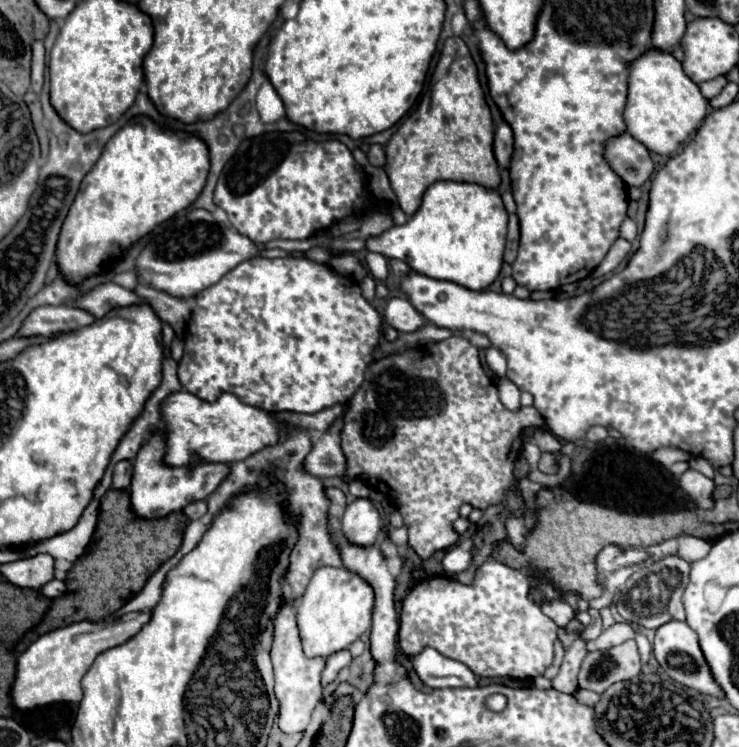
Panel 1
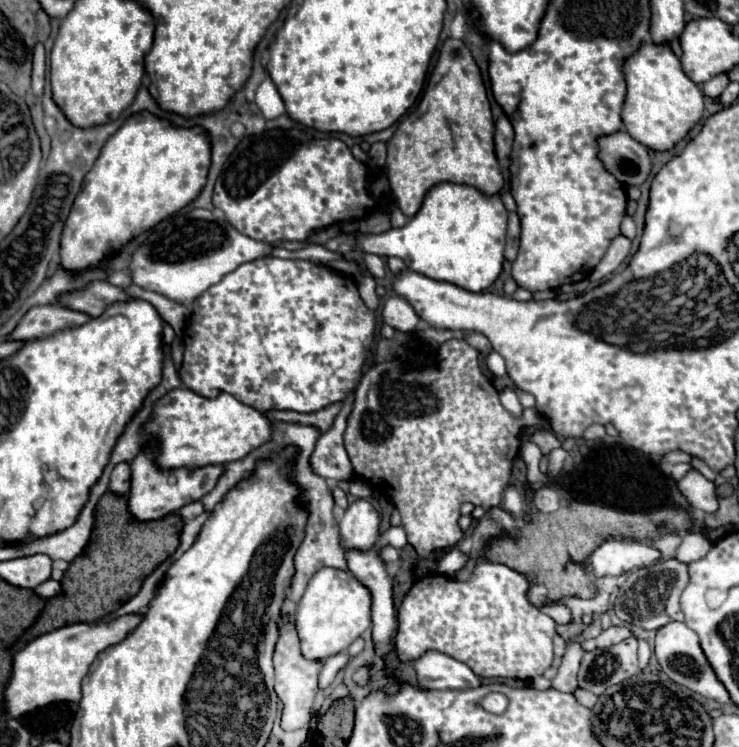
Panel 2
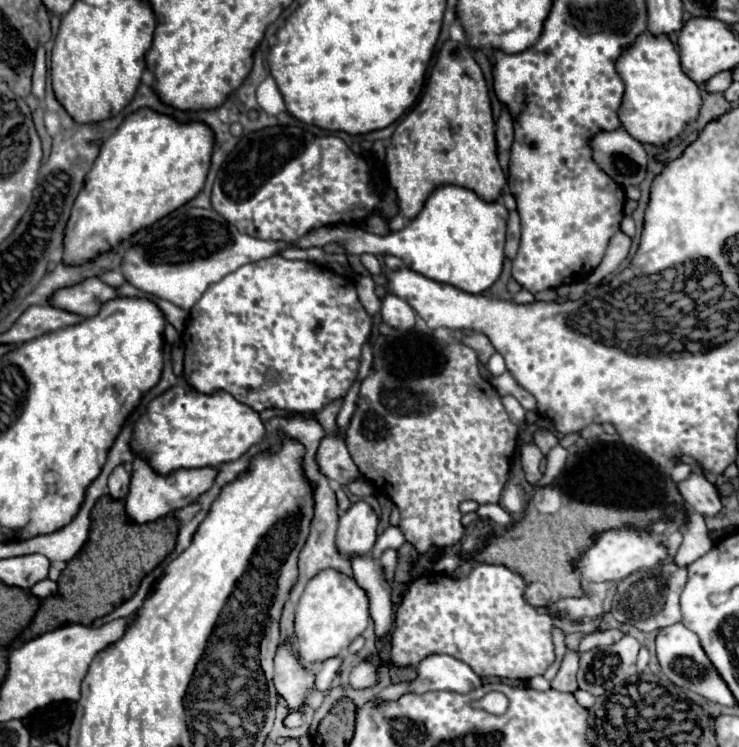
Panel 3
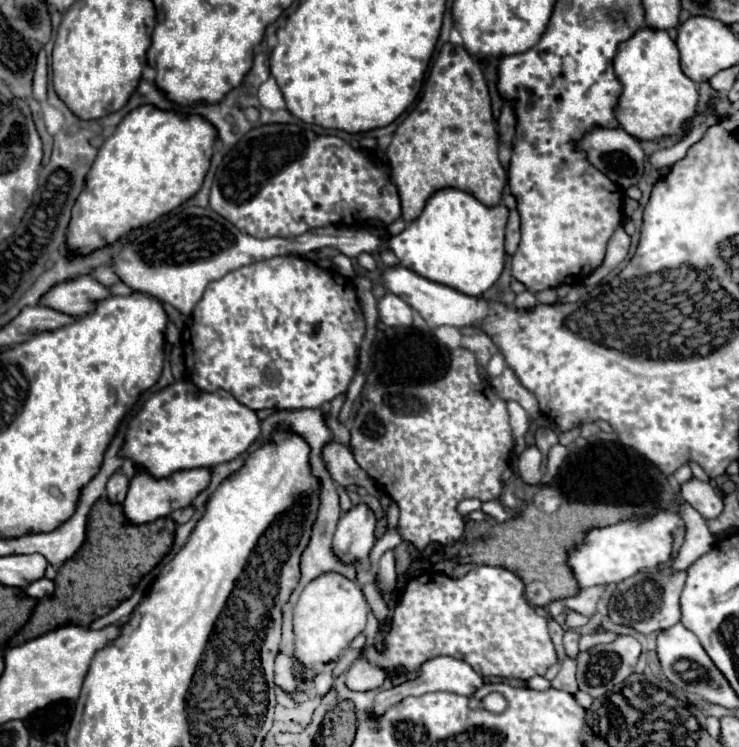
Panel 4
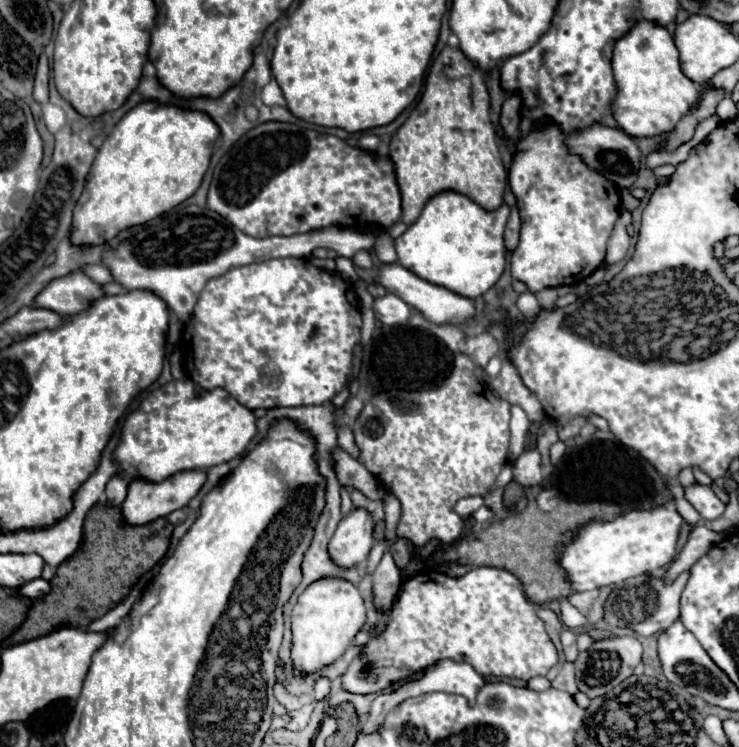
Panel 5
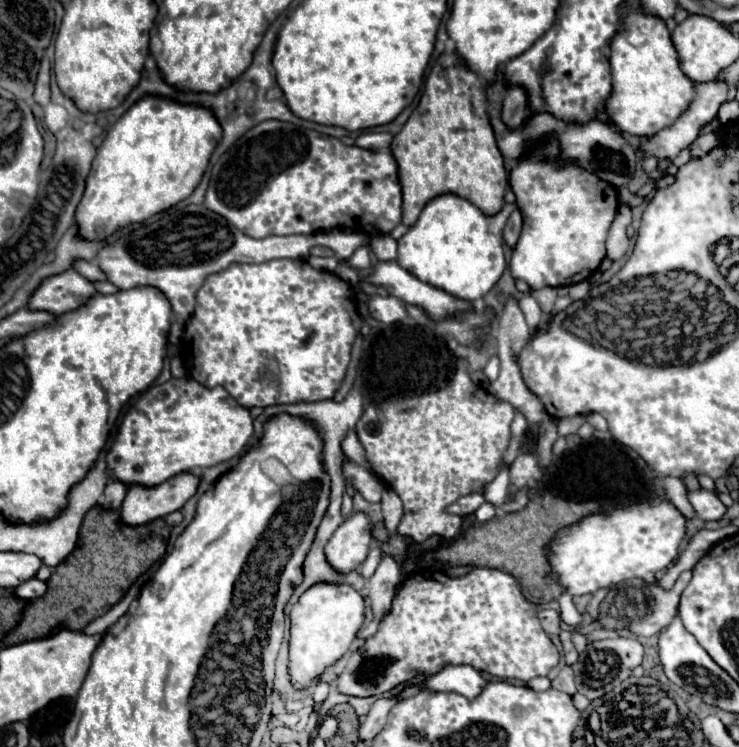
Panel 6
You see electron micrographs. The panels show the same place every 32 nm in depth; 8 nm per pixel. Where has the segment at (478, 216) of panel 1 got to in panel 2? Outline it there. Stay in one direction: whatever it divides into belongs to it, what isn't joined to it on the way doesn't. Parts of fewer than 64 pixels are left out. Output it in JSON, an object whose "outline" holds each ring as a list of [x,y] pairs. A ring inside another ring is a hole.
{"outline":[[[440,182],[428,190],[418,214],[402,228],[390,228],[378,236],[358,236],[358,250],[382,258],[402,258],[418,274],[452,282],[470,292],[482,292],[502,272],[506,220],[508,212],[500,196],[488,196],[468,184]]]}

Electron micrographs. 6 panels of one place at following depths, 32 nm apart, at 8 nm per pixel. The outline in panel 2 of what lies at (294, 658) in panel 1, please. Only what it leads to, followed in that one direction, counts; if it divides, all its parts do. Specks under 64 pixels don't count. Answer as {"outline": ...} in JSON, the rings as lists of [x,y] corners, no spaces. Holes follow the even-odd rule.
{"outline":[[[286,614],[280,616],[278,620],[278,642],[274,648],[274,670],[276,670],[276,694],[282,702],[282,718],[280,718],[280,726],[284,730],[300,730],[310,722],[312,716],[312,708],[314,708],[314,700],[318,694],[318,674],[322,668],[322,660],[306,660],[302,656],[300,650],[300,640],[296,634],[296,626],[294,626],[294,616]]]}

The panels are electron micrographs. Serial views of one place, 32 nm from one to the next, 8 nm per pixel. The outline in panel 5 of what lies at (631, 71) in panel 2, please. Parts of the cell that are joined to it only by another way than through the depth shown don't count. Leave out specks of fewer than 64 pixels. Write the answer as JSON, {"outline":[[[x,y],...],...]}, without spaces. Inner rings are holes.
{"outline":[[[648,20],[636,24],[626,38],[614,46],[612,70],[618,84],[618,96],[612,104],[612,116],[618,126],[634,138],[656,138],[676,130],[678,122],[688,116],[698,100],[698,84],[680,70],[678,50],[666,28]]]}

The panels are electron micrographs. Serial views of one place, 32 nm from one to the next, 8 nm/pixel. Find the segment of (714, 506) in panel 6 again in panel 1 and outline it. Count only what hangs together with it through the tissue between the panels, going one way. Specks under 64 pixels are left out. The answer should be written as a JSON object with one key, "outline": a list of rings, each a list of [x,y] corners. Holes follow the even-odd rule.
{"outline":[[[688,468],[682,476],[680,476],[680,488],[684,492],[690,494],[690,498],[698,504],[698,508],[712,508],[714,500],[712,500],[712,490],[714,490],[714,482],[710,478],[706,478],[702,472]]]}

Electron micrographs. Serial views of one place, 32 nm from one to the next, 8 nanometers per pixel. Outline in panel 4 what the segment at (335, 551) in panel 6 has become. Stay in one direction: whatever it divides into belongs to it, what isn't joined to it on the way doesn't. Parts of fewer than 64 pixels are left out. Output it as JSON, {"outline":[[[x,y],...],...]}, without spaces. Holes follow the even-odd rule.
{"outline":[[[366,504],[352,506],[346,514],[342,514],[338,522],[338,530],[332,542],[332,548],[336,548],[336,556],[344,562],[356,562],[366,560],[376,536],[376,516]]]}

